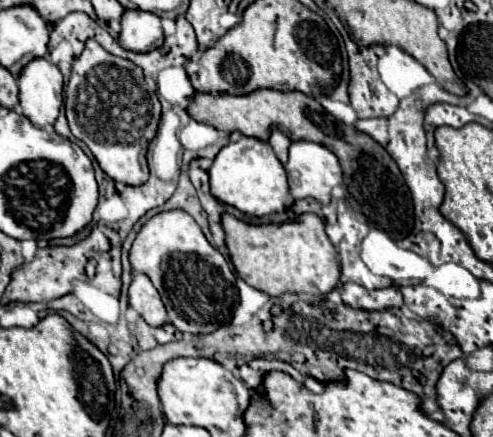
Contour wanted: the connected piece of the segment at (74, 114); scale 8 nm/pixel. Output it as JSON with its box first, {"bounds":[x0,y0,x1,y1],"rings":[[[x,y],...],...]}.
{"bounds":[65,39,161,185],"rings":[[[87,39],[85,49],[83,49],[81,57],[75,61],[71,79],[65,87],[65,113],[67,113],[71,133],[89,147],[95,161],[99,163],[99,167],[113,181],[121,181],[125,185],[143,185],[149,179],[149,171],[143,169],[143,165],[139,163],[139,157],[141,157],[141,149],[157,133],[157,125],[161,119],[161,103],[159,103],[157,95],[149,91],[149,87],[143,79],[141,67],[137,67],[135,63],[131,63],[127,59],[107,53],[95,39]]]}

